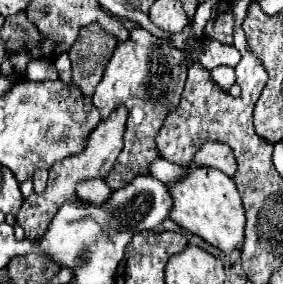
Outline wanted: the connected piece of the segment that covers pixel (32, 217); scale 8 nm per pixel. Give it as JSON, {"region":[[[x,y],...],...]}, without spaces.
{"region":[[[118,105],[116,113],[112,113],[108,119],[102,119],[98,123],[98,127],[94,129],[94,133],[90,133],[90,137],[86,139],[86,145],[84,145],[84,149],[80,153],[70,155],[70,157],[58,161],[56,165],[52,165],[46,191],[44,193],[32,193],[28,199],[24,199],[22,209],[16,215],[16,221],[26,231],[28,239],[40,239],[46,233],[46,227],[50,225],[50,221],[56,215],[56,211],[60,209],[60,205],[64,201],[78,199],[76,193],[74,193],[78,181],[104,179],[110,173],[110,169],[114,167],[116,157],[118,157],[118,153],[120,153],[120,149],[124,145],[122,135],[124,135],[124,129],[126,129],[126,115],[128,115],[128,109],[124,105]]]}

